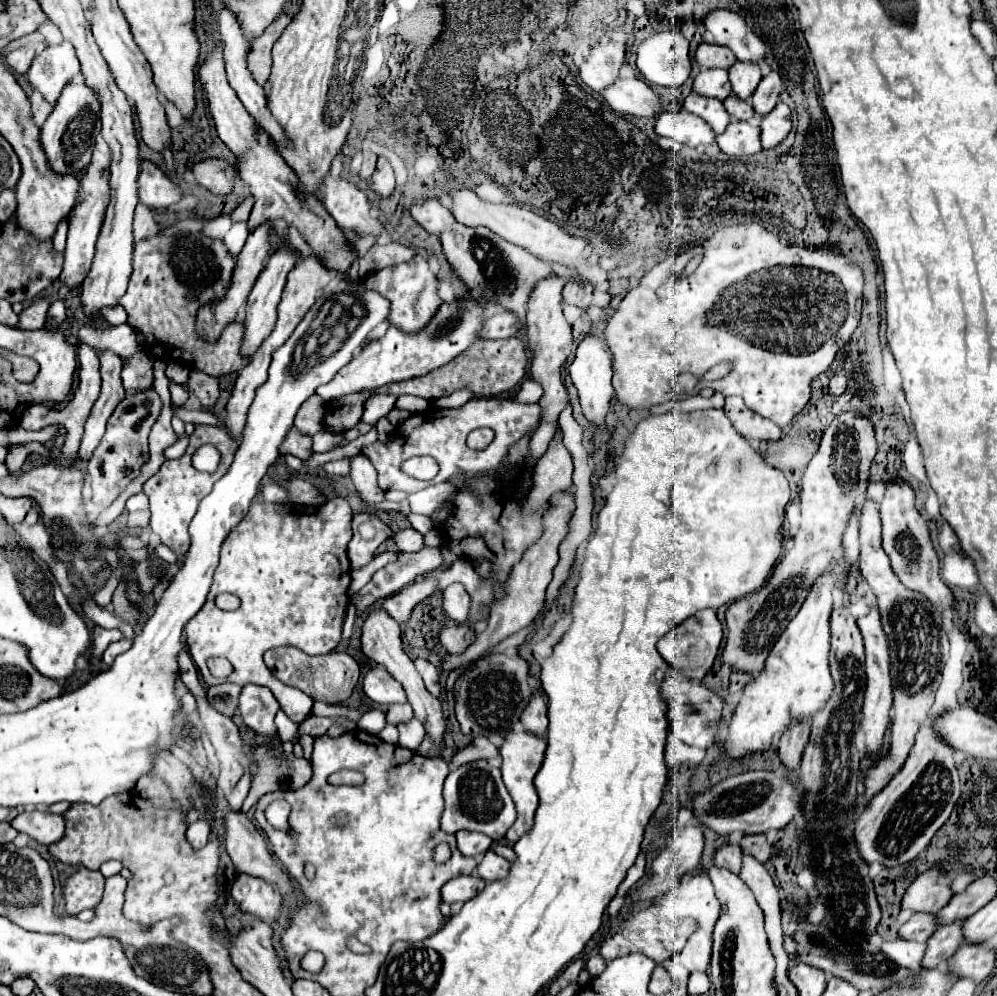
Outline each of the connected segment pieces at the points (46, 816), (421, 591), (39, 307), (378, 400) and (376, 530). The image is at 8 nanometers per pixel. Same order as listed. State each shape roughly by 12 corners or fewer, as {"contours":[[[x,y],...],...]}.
{"contours":[[[22,812],[18,832],[38,844],[64,836],[64,818],[50,812]],[[416,580],[384,600],[398,624],[436,590],[436,580]],[[36,300],[20,314],[22,330],[38,330],[46,322],[48,300]],[[374,394],[364,404],[362,420],[376,424],[393,409],[394,395]],[[374,514],[352,516],[348,558],[366,566],[392,530]]]}

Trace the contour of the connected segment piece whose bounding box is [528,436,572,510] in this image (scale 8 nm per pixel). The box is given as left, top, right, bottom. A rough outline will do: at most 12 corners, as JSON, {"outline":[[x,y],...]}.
{"outline":[[554,436],[532,476],[528,508],[572,486],[572,456]]}

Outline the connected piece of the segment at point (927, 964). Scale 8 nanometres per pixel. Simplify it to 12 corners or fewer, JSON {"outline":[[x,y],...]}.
{"outline":[[962,920],[940,926],[922,968],[940,968],[962,944]]}

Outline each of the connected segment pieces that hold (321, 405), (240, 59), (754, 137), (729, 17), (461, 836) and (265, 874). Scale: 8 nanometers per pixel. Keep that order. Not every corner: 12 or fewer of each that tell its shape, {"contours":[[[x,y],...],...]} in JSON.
{"contours":[[[314,394],[298,410],[294,428],[314,436],[324,428],[326,402]],[[218,6],[218,34],[230,86],[250,116],[286,144],[248,70],[250,42],[236,14]],[[730,122],[718,138],[730,158],[754,156],[762,150],[760,128]],[[730,10],[704,18],[714,40],[740,62],[762,62],[764,42]],[[456,832],[464,856],[482,858],[492,844],[486,834]],[[226,800],[226,850],[240,872],[272,882],[290,878],[276,866],[262,834]]]}

